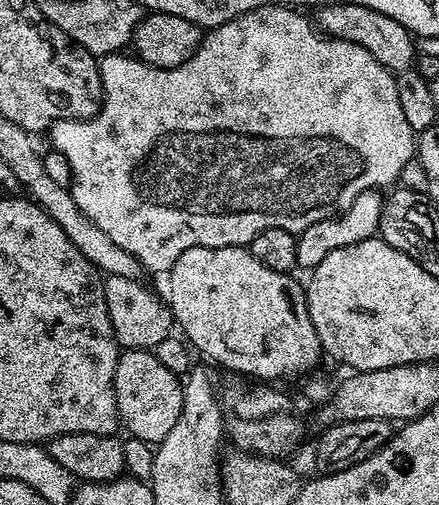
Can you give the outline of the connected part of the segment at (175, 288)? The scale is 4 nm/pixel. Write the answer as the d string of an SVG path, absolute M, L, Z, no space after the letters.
M243 245L217 249L190 247L190 251L182 251L182 255L178 255L174 267L166 274L166 300L183 340L199 356L201 353L209 357L214 364L232 373L261 377L259 380L264 383L280 383L278 381L283 377L303 378L311 374L311 369L322 358L318 331L314 331L314 323L310 323L305 286L301 282L299 285L294 278L292 273L279 273L262 267L262 263L258 263L258 259L254 259L251 251Z

